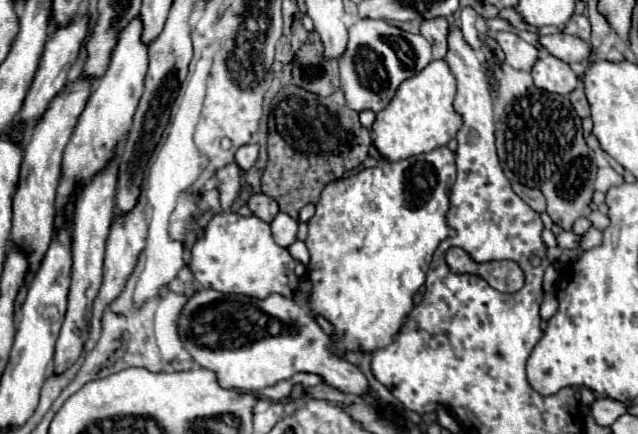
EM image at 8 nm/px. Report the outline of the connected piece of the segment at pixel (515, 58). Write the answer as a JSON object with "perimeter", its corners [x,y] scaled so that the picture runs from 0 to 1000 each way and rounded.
{"perimeter":[[[781,71],[774,76],[774,90],[781,94],[781,104],[787,108],[790,127],[793,127],[793,145],[803,150],[806,159],[821,159],[831,164],[834,150],[843,136],[843,113],[831,99],[824,99],[821,90],[815,90],[809,76],[799,71]]]}

